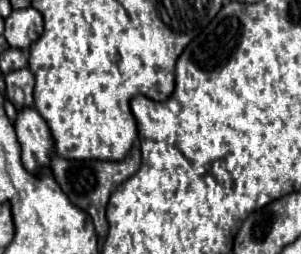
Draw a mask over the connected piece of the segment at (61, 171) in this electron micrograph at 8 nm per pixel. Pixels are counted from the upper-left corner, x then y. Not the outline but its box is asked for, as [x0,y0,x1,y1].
[50,148,140,238]

